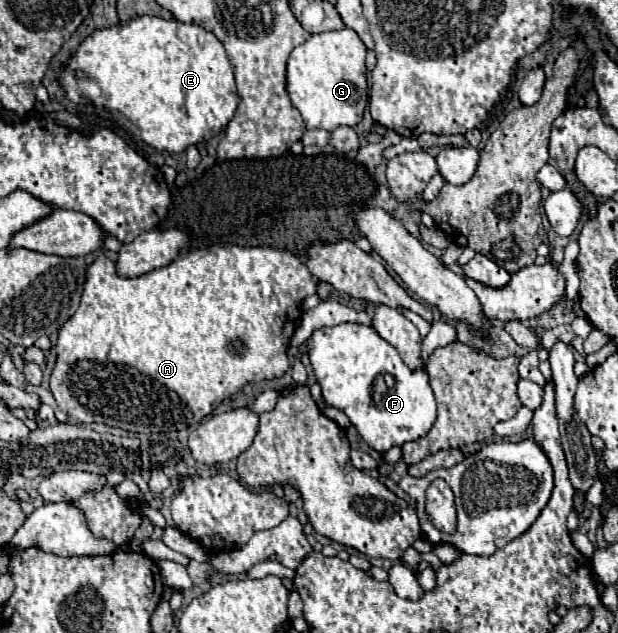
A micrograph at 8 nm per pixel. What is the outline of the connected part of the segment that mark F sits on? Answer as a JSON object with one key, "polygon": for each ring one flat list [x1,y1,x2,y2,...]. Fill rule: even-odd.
{"polygon":[[340,323,336,327,320,327,306,341,306,351,314,375,322,387,324,401,332,407,342,409,348,415,350,423,360,433,360,437,378,453,384,453,396,445,402,447,408,441,422,439,436,421,436,401,434,393,430,391,428,373,422,369,410,371,406,363,402,363,398,351,388,341,384,341,374,327,366,327,360,323]]}

